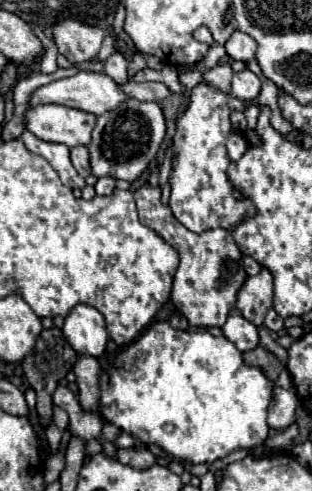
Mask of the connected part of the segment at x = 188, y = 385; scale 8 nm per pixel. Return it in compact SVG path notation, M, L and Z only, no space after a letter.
M157 321L101 371L97 413L121 433L161 447L177 463L199 465L223 459L237 449L253 449L265 443L269 435L267 409L273 401L271 389L275 389L275 383L259 367L245 365L241 351L223 335L215 337L205 329L177 331L169 321Z

